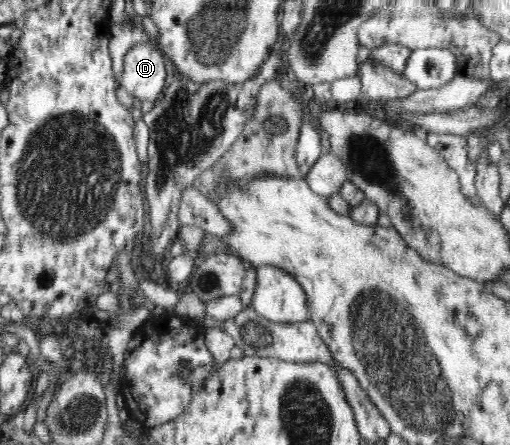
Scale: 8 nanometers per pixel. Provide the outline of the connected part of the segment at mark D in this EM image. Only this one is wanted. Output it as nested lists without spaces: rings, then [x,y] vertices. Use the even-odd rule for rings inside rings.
[[[153,40],[132,46],[124,56],[122,80],[129,94],[143,100],[157,101],[170,77],[166,58]]]

